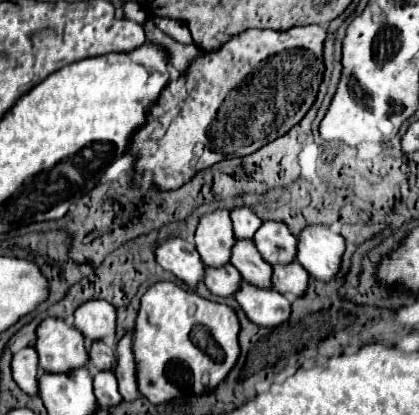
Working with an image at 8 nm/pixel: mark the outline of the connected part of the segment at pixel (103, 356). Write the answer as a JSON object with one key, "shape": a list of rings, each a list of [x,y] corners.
{"shape":[[[93,341],[91,349],[89,349],[89,363],[93,367],[97,367],[99,371],[113,369],[113,365],[115,365],[115,349],[105,345],[103,341]]]}

